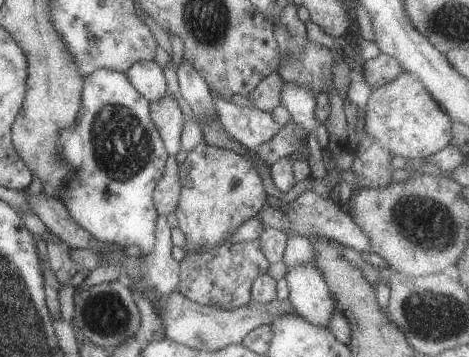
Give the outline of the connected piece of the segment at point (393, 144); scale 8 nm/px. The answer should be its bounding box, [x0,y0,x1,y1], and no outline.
[364,72,453,162]

